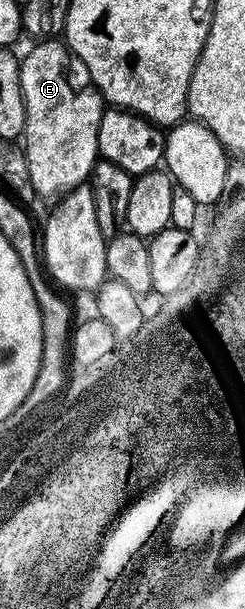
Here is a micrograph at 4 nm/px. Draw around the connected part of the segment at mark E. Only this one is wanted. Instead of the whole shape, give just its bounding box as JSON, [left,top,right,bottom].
[20,40,106,202]

